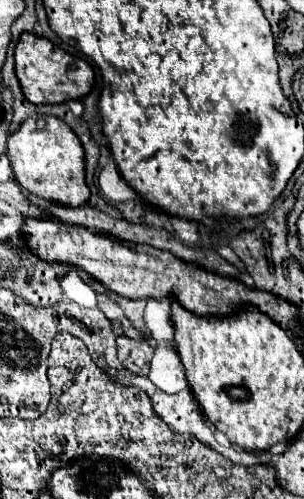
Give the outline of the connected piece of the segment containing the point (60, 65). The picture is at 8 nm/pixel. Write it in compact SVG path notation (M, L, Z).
M24 32L16 44L16 76L22 92L32 104L62 104L68 100L80 100L94 86L92 66L76 56L70 56L62 48L54 46L48 38Z

